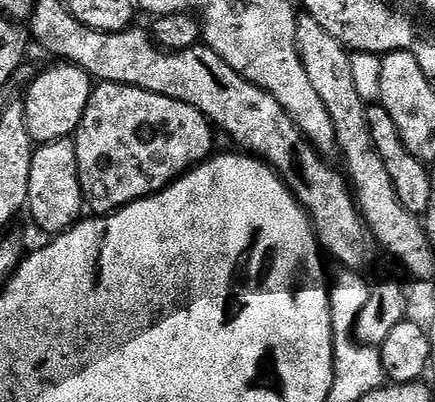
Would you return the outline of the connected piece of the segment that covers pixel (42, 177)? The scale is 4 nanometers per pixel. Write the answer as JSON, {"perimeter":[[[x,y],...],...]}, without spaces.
{"perimeter":[[[65,139],[63,141],[51,141],[45,145],[36,145],[32,151],[32,162],[30,163],[30,179],[28,180],[28,204],[26,213],[32,216],[32,221],[47,235],[64,233],[71,229],[77,221],[81,220],[85,212],[84,196],[80,191],[78,183],[78,167],[76,166],[76,143],[75,140]]]}

